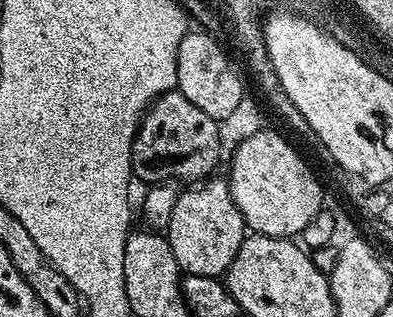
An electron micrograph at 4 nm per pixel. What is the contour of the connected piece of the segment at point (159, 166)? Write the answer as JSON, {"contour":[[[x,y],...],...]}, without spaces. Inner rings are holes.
{"contour":[[[180,91],[162,94],[144,113],[140,129],[136,131],[132,143],[133,177],[144,186],[161,182],[192,186],[209,179],[220,164],[220,128],[217,120],[198,110]]]}

